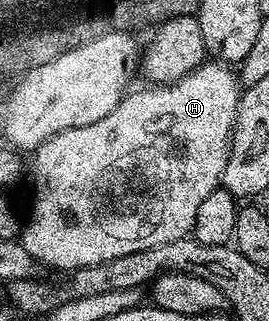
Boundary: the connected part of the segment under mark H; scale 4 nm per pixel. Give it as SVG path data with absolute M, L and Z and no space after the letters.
M205 62L172 84L152 84L147 87L125 94L118 106L114 106L114 110L106 114L106 118L98 118L98 122L90 122L90 126L74 126L70 130L62 130L46 138L46 142L35 148L35 155L40 155L40 212L34 213L25 224L23 221L18 241L36 262L41 265L44 263L48 268L58 268L60 272L69 272L86 266L101 265L102 262L150 249L151 246L183 240L193 231L195 216L202 202L209 198L212 191L221 187L232 146L232 129L236 127L236 111L242 95L242 85L237 73L223 62Z

